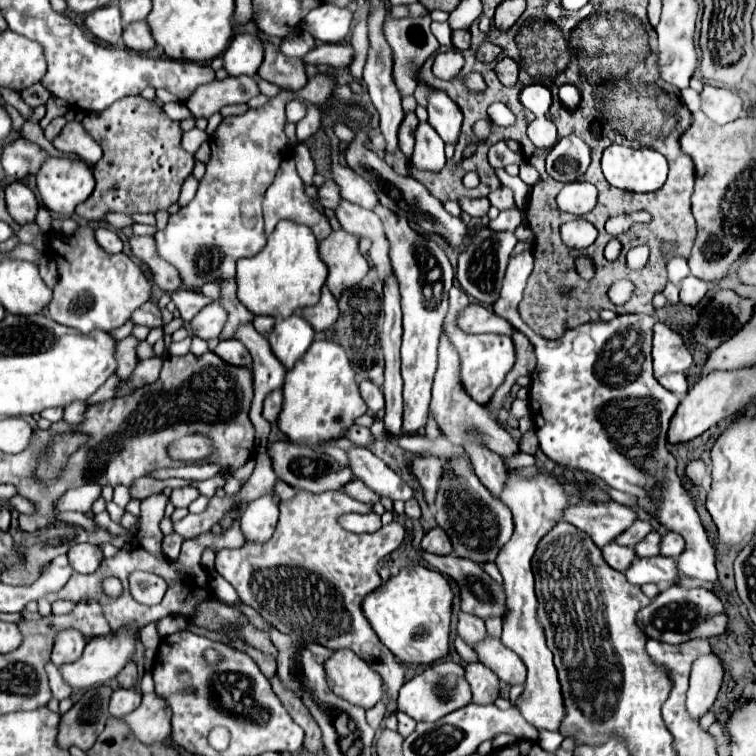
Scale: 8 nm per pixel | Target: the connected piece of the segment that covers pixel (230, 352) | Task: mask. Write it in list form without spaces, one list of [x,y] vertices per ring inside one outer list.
[[[231,338],[231,340],[221,340],[215,348],[215,354],[223,360],[229,360],[229,364],[251,364],[251,354],[243,346],[243,342]]]

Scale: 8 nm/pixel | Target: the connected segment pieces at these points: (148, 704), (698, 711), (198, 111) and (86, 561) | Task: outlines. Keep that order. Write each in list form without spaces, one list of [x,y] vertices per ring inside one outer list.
[[[145,694],[137,710],[121,718],[131,734],[145,746],[163,744],[171,736],[171,710],[163,700],[153,694]]]
[[[715,654],[695,660],[691,670],[691,684],[687,692],[687,712],[691,718],[701,718],[711,710],[723,680],[723,666]]]
[[[229,76],[225,80],[213,80],[199,86],[185,106],[193,112],[195,118],[209,118],[223,106],[245,104],[257,94],[261,94],[257,76]]]
[[[75,544],[75,548],[71,548],[71,552],[67,552],[67,558],[69,558],[71,568],[79,574],[95,572],[103,560],[101,550],[95,544]]]

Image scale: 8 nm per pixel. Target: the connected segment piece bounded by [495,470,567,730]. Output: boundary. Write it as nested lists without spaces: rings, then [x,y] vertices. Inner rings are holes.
[[[507,470],[507,474],[509,474],[509,482],[507,482],[507,492],[503,492],[503,502],[513,512],[515,532],[495,560],[503,576],[503,586],[507,594],[507,610],[503,616],[501,642],[507,648],[511,648],[515,654],[519,654],[519,658],[527,666],[525,692],[517,698],[513,706],[519,708],[521,716],[535,728],[557,730],[563,720],[563,696],[557,680],[557,670],[553,666],[553,654],[545,644],[543,626],[537,620],[537,598],[533,586],[531,556],[535,554],[537,542],[561,518],[563,508],[567,506],[567,496],[563,496],[561,484],[549,474],[539,474],[537,478],[521,478],[515,476],[513,470]]]

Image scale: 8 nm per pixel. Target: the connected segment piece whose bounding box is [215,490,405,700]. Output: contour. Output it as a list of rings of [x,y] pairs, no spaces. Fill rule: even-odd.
[[[297,490],[291,500],[281,502],[281,518],[271,540],[261,544],[245,542],[241,548],[219,550],[215,558],[215,570],[235,588],[243,604],[255,608],[263,616],[263,620],[267,620],[279,632],[303,636],[307,642],[323,644],[333,652],[341,648],[353,650],[361,660],[365,660],[375,672],[383,676],[385,694],[395,700],[399,688],[403,686],[403,668],[395,660],[395,656],[391,656],[391,652],[383,648],[379,638],[371,632],[371,626],[367,626],[367,620],[361,612],[361,602],[369,592],[381,586],[377,564],[381,558],[399,548],[405,530],[393,520],[373,534],[349,534],[337,524],[341,508],[371,508],[371,504],[353,500],[345,490],[325,490],[321,494]]]

